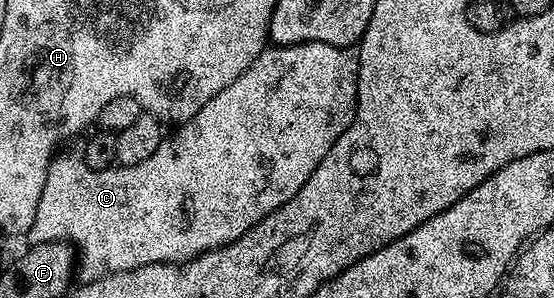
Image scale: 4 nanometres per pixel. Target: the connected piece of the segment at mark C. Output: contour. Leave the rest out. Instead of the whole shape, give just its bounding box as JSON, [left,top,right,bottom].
[28,42,358,281]

